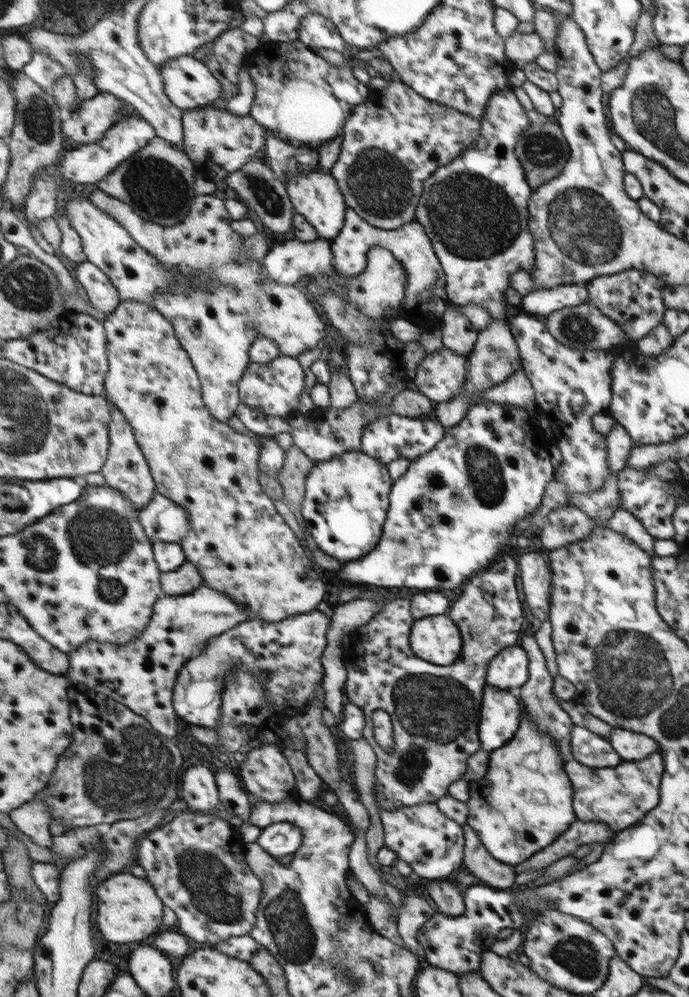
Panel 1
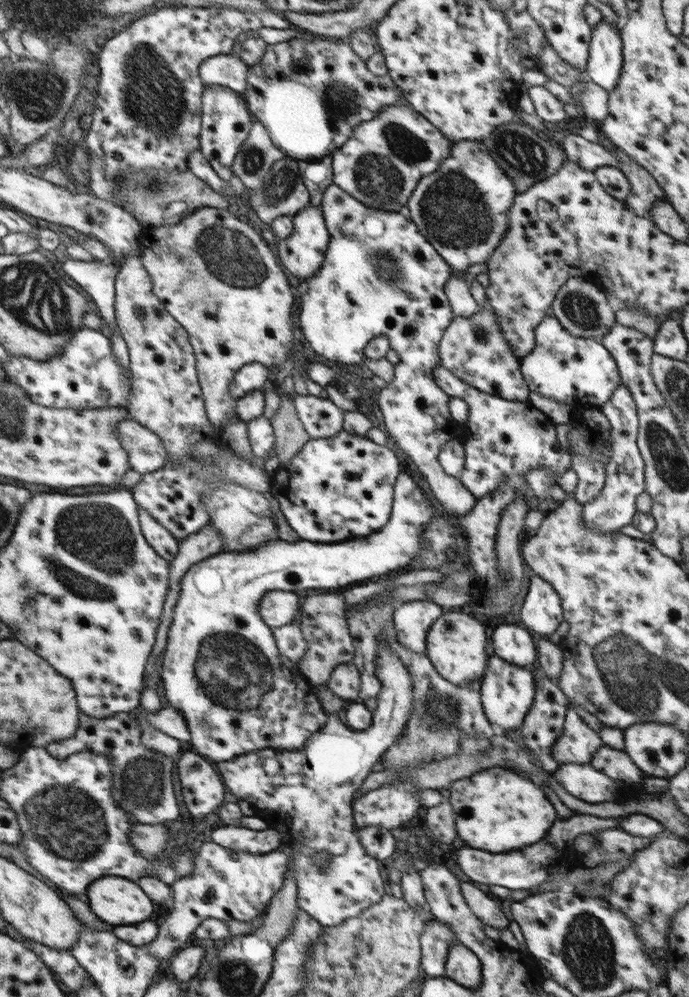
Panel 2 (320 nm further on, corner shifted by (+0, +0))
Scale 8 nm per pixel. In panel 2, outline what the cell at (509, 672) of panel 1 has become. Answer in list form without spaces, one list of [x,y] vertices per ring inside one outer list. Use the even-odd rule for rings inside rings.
[[[503,623],[495,625],[490,633],[493,653],[499,658],[525,668],[535,660],[535,644],[527,629]]]

